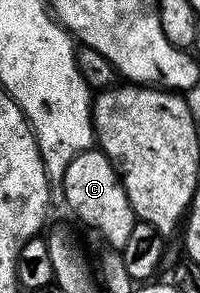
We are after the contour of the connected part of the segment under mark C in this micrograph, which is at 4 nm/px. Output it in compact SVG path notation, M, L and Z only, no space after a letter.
M92 146L89 151L77 154L73 162L69 162L69 167L65 170L65 198L67 208L79 220L84 220L93 231L99 232L99 236L104 240L106 247L111 250L121 250L125 242L129 239L129 233L137 223L133 206L129 206L129 198L113 162L104 152L100 152L98 147Z

